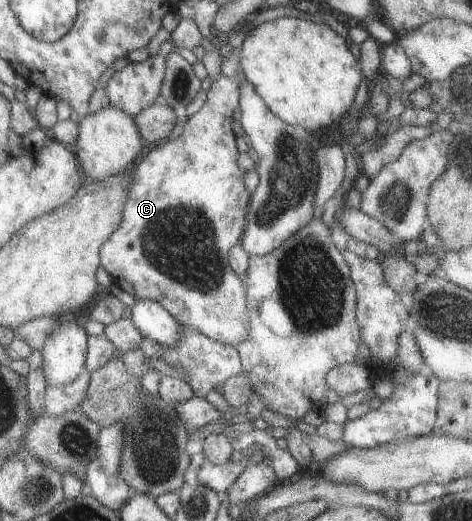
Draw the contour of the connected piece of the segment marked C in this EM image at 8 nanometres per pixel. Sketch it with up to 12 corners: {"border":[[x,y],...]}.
{"border":[[210,88],[146,148],[99,250],[113,285],[232,345],[249,337],[227,254],[251,193]]}

